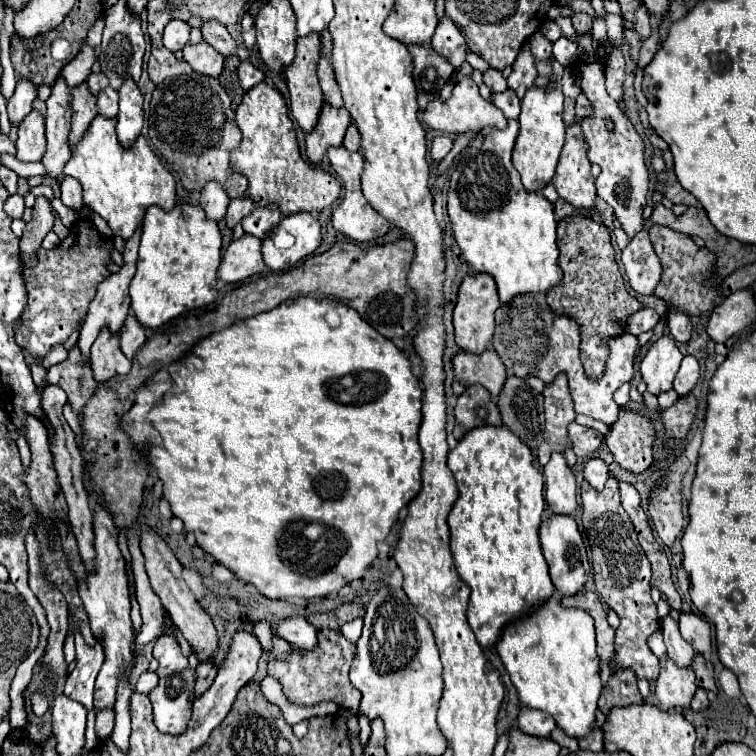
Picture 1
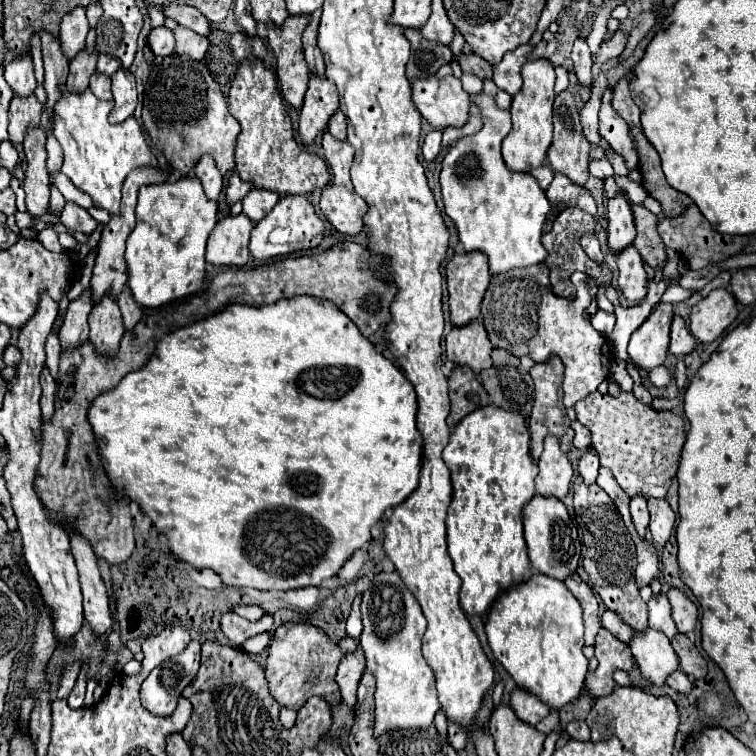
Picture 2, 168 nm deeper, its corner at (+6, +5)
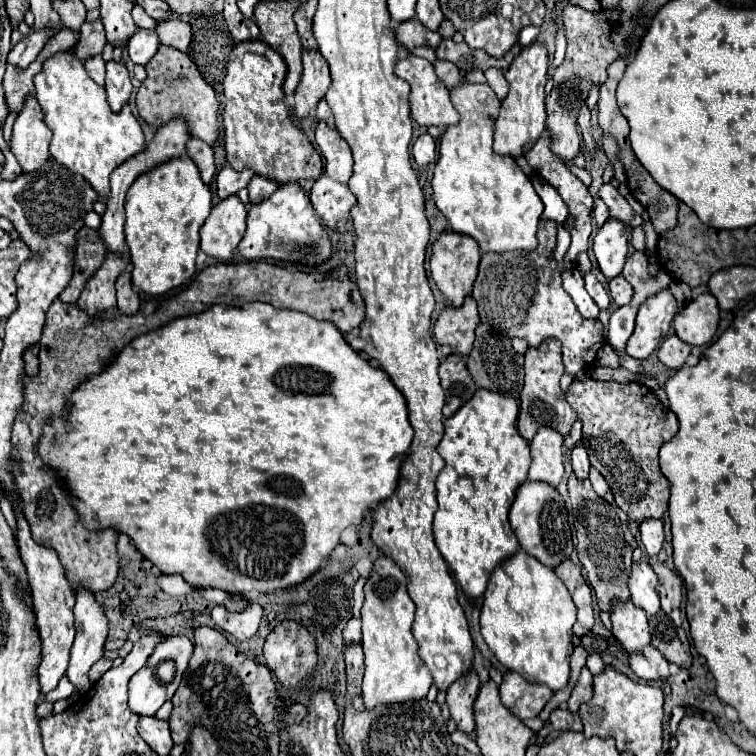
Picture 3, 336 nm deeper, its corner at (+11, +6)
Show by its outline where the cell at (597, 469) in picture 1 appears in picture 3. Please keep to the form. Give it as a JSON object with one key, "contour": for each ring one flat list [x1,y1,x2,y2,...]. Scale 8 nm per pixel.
{"contour":[[577,444,573,450,571,450,571,464,573,464,573,472,577,474,577,478,585,480,589,476,589,458,587,458,587,452,583,448,583,444]]}

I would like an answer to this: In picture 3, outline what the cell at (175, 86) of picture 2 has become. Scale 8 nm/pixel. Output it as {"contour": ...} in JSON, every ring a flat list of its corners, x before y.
{"contour":[[159,46,157,54,149,60,145,66,147,78,141,82,141,88,137,92,137,108,141,118,155,128,169,122,175,116,185,116,191,124,189,132,193,132,193,138,201,138,207,144,215,144,219,134,217,124,217,110,219,100,215,96,215,90,203,80,197,66,191,62,191,58,185,52,179,52,169,46]]}

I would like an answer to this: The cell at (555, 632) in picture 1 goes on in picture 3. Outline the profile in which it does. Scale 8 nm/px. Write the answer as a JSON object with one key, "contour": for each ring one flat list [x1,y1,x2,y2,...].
{"contour":[[517,550,517,554,497,564,489,576,489,584,483,594,483,606,481,606,481,634,487,646,497,656,497,660,507,670,519,672,529,682,543,682,553,692,557,692,569,682,569,656,573,652,571,628,575,624,575,614,577,614,575,604,565,584,553,572,553,568,541,564,537,558,529,556,527,552]]}

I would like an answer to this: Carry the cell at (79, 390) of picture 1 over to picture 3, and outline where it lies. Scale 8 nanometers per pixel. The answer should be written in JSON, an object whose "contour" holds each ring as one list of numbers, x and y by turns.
{"contour":[[83,226,77,234,77,264,73,270,73,278,67,284,67,288,59,294,59,298,67,304,75,304,81,290,85,288,87,280,103,264,105,256,107,256,107,248,105,248,105,242,101,240,99,232]]}

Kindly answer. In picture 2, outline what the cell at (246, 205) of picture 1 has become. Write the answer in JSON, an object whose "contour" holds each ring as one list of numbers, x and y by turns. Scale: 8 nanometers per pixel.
{"contour":[[232,175,232,177,228,179,228,187,226,187,226,199,228,199,228,205,234,205,234,203,242,201,242,199,248,195,250,189,252,189,250,183,242,181,238,175]]}

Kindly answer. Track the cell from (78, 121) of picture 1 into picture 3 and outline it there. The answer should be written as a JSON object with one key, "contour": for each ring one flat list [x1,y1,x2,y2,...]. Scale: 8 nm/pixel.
{"contour":[[101,18,95,20,95,22,85,22,81,26,79,34,81,34,81,38,75,44,75,54,77,54,79,60,85,62,89,56,95,56,95,54,103,52,103,46,107,44,107,38,105,38]]}

